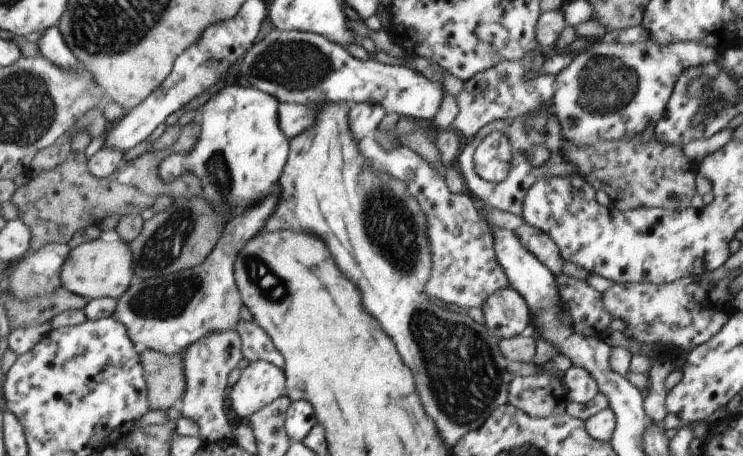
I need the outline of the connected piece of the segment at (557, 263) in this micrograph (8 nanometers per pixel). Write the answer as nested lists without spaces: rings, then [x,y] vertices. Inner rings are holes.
[[[527,223],[514,231],[523,246],[535,255],[553,274],[561,274],[562,256],[558,246],[547,233],[541,232]]]

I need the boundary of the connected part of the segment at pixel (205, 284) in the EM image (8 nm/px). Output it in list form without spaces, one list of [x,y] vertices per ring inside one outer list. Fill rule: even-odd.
[[[281,190],[271,191],[260,199],[258,204],[254,203],[246,211],[240,211],[239,215],[232,217],[225,226],[225,230],[212,250],[212,253],[202,264],[190,269],[184,269],[160,277],[137,277],[136,284],[126,294],[117,300],[117,308],[114,318],[118,318],[126,325],[131,340],[140,350],[152,350],[164,355],[180,355],[187,351],[192,344],[195,344],[203,337],[213,333],[235,329],[239,324],[240,308],[243,306],[238,288],[235,284],[234,270],[231,261],[234,260],[237,252],[242,249],[249,239],[259,234],[266,227],[266,222],[272,219],[273,213],[278,208]]]

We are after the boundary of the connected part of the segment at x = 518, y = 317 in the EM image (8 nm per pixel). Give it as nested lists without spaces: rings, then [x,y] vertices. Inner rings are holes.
[[[510,286],[490,295],[482,310],[488,330],[494,330],[500,339],[525,334],[530,326],[529,307]]]

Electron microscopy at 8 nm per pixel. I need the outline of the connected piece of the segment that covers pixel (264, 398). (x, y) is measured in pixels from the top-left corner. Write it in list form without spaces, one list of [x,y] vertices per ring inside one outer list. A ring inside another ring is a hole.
[[[252,361],[230,388],[232,410],[240,418],[251,418],[262,408],[286,394],[285,375],[269,361]]]

